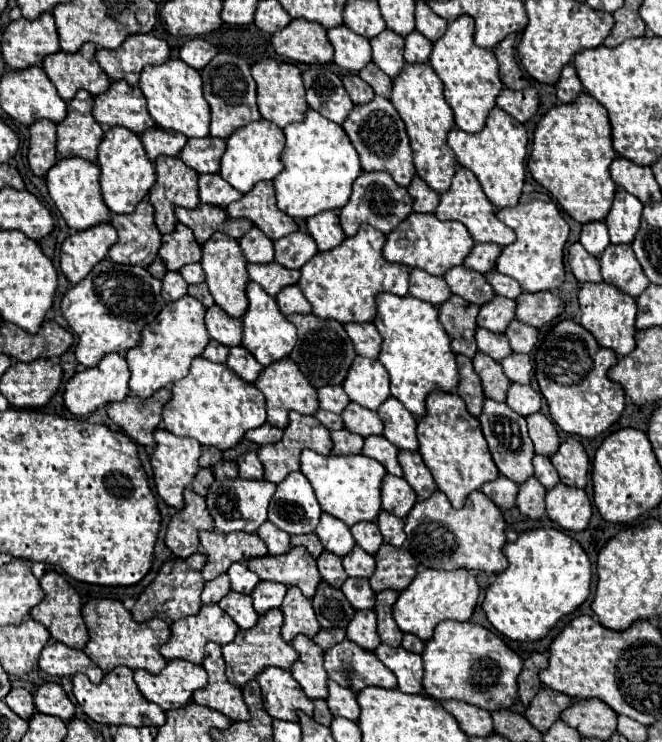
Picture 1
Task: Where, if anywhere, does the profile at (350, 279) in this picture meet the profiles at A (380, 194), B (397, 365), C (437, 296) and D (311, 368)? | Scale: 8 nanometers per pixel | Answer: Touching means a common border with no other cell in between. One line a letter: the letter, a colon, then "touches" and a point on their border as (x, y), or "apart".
A: touches (371, 226)
B: touches (387, 292)
C: touches (408, 280)
D: touches (328, 318)

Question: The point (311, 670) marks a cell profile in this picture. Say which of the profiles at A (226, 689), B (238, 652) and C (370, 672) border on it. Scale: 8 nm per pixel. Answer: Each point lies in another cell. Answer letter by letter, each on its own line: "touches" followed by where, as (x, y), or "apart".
A: apart
B: touches (297, 654)
C: touches (325, 667)

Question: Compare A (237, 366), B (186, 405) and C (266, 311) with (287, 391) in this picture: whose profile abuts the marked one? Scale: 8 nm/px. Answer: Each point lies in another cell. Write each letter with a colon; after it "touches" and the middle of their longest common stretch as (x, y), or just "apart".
A: touches (258, 376)
B: touches (265, 400)
C: touches (276, 361)

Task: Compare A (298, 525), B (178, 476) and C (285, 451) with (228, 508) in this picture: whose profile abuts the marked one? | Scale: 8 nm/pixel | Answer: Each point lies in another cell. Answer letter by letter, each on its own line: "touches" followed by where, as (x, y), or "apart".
A: touches (270, 502)
B: apart
C: touches (270, 481)

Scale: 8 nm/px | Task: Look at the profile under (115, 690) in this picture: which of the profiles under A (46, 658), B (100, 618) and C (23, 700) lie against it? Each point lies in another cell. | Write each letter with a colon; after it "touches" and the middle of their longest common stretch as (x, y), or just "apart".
A: touches (88, 678)
B: touches (118, 666)
C: apart

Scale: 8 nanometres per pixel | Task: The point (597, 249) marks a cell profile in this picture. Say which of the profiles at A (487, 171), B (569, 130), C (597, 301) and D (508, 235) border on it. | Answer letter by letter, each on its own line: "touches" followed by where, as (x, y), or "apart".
A: apart
B: touches (593, 221)
C: apart
D: apart

